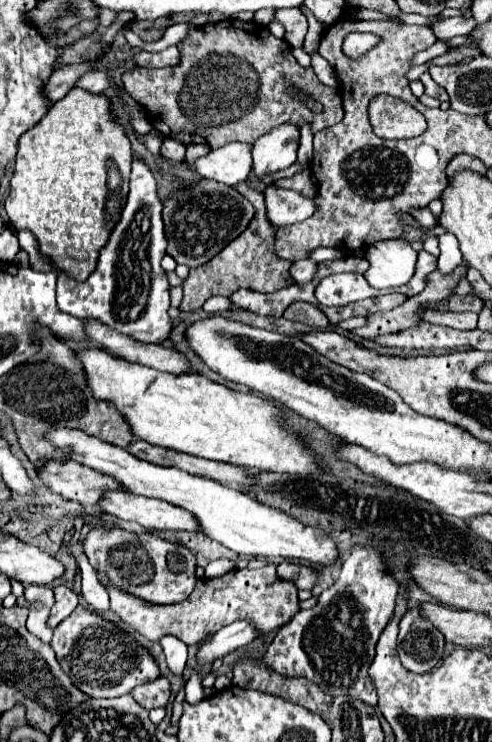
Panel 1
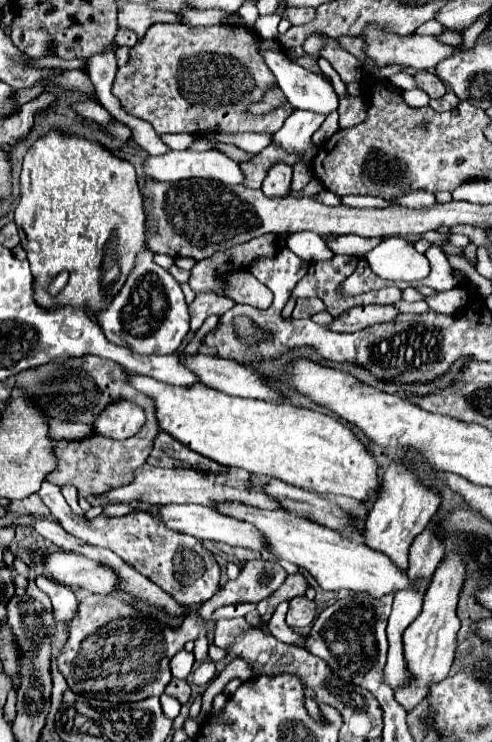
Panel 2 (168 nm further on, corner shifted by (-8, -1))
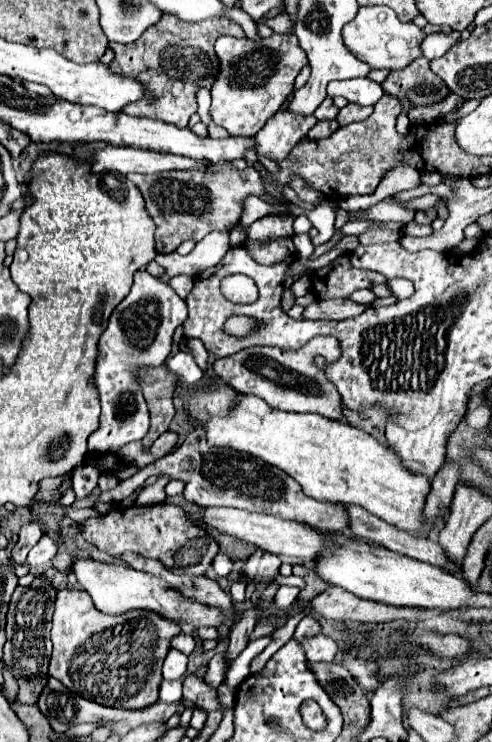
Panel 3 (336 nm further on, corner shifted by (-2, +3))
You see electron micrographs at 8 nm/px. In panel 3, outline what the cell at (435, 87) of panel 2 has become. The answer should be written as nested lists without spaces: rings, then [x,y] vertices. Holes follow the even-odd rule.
[[[425,56],[413,60],[403,70],[393,70],[385,82],[381,84],[385,94],[409,100],[413,108],[431,106],[445,100],[451,90],[435,76],[429,68],[429,60]]]

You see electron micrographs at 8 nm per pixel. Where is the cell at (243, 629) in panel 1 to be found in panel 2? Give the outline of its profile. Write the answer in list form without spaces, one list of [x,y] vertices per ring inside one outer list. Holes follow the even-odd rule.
[[[281,602],[279,606],[273,612],[267,628],[269,632],[279,640],[279,642],[285,642],[285,644],[297,644],[297,646],[303,646],[303,640],[305,640],[305,634],[297,634],[293,632],[286,624],[286,613],[289,609],[289,602]]]

